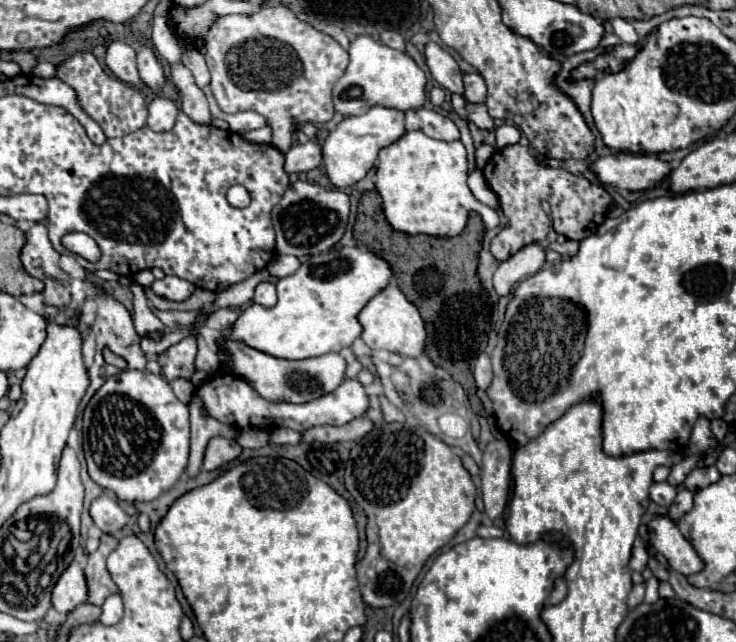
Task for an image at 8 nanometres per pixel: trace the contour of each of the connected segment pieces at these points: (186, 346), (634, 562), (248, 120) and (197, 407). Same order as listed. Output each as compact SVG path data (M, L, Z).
M187 337L181 343L169 347L167 351L157 355L157 361L163 369L163 375L169 383L173 383L179 377L191 379L191 375L195 373L195 355L197 355L197 341L195 337Z
M637 539L637 541L633 543L633 555L631 555L629 567L631 567L633 571L643 571L645 565L647 565L647 559L649 559L649 553L647 553L643 541Z
M203 87L203 93L205 97L209 99L209 107L211 107L211 115L217 117L217 119L223 119L231 125L231 131L233 133L241 133L241 131L251 131L251 129L259 129L259 127L265 127L267 125L267 119L255 111L243 111L243 113L235 113L235 115L227 115L223 113L217 103L215 103L215 97L211 93L211 87Z
M197 395L189 401L189 411L191 411L191 455L189 455L189 465L187 465L187 475L195 477L201 469L203 463L203 453L211 437L235 437L233 427L225 427L221 421L215 421L211 415L205 413L203 404Z

